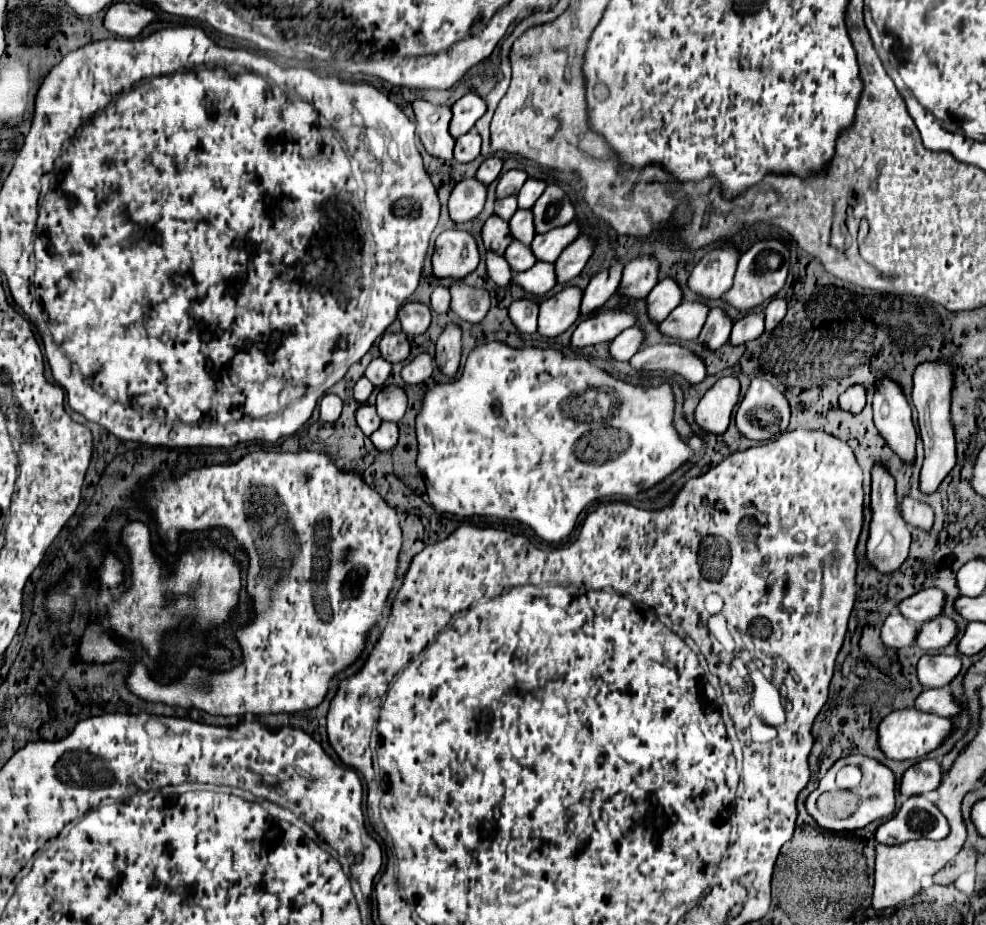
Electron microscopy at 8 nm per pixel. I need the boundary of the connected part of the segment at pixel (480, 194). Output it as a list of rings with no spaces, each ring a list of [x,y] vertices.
[[[477,178],[461,180],[449,198],[449,214],[455,224],[473,220],[479,216],[487,200],[487,186],[481,184]]]

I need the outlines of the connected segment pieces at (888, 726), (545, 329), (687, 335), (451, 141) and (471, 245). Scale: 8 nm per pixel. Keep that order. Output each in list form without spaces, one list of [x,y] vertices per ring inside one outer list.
[[[897,710],[891,712],[879,726],[879,746],[885,756],[893,760],[917,760],[925,758],[933,750],[937,750],[953,732],[955,722],[951,718],[941,718],[935,714],[927,714],[921,710]]]
[[[565,286],[561,292],[545,298],[539,310],[539,334],[555,338],[563,334],[577,318],[581,308],[583,290],[577,286]]]
[[[681,302],[663,322],[661,332],[679,340],[695,340],[707,320],[709,306],[705,302]]]
[[[417,100],[413,102],[413,110],[417,118],[417,134],[425,150],[435,158],[451,160],[455,146],[455,138],[449,134],[451,108],[435,106],[427,100]]]
[[[445,230],[435,242],[433,272],[437,278],[465,278],[479,264],[475,238],[465,230]]]

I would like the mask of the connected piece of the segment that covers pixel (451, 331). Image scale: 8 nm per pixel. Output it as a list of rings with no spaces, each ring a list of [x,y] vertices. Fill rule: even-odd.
[[[453,322],[445,326],[445,330],[437,338],[437,366],[443,374],[455,376],[459,370],[459,358],[461,358],[461,328]]]

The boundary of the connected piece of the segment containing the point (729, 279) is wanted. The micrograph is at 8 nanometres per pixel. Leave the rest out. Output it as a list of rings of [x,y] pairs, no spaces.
[[[735,244],[707,252],[693,268],[689,288],[701,298],[721,298],[733,286],[739,256]]]

